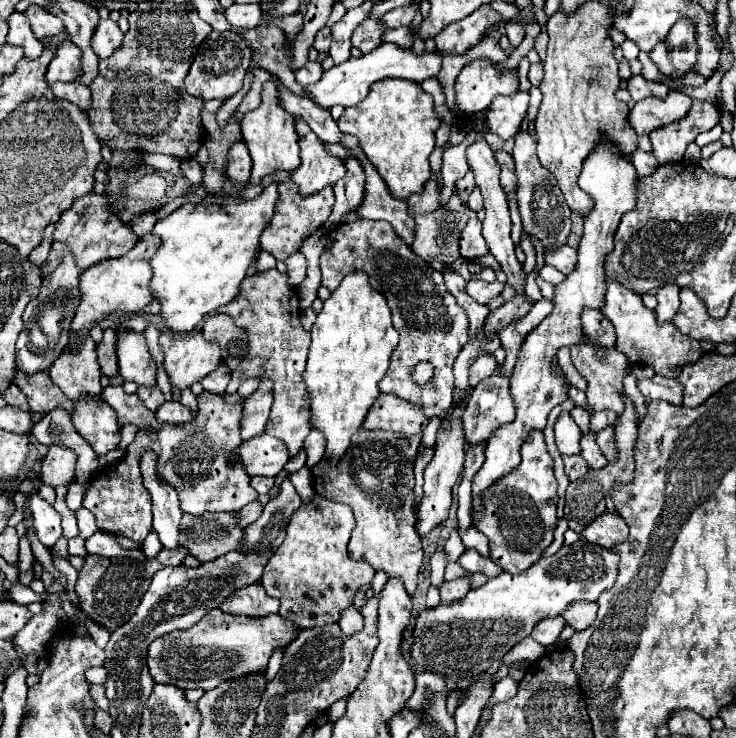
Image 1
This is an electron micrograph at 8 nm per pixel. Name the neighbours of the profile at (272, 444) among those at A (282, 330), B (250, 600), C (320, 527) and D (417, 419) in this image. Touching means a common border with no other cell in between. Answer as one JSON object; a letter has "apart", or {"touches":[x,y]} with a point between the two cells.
{"A":{"touches":[280,442]},"B":"apart","C":"apart","D":"apart"}

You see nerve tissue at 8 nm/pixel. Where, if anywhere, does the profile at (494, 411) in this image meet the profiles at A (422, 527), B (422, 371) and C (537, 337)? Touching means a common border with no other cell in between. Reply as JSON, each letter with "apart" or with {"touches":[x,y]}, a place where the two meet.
{"A":{"touches":[461,428]},"B":"apart","C":{"touches":[506,423]}}

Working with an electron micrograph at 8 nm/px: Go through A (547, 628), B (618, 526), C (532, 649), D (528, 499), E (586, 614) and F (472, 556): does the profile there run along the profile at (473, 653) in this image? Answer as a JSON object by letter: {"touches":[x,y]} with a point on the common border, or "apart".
{"A":{"touches":[544,619]},"B":{"touches":[594,543]},"C":{"touches":[515,645]},"D":{"touches":[523,570]},"E":{"touches":[578,601]},"F":{"touches":[496,575]}}

